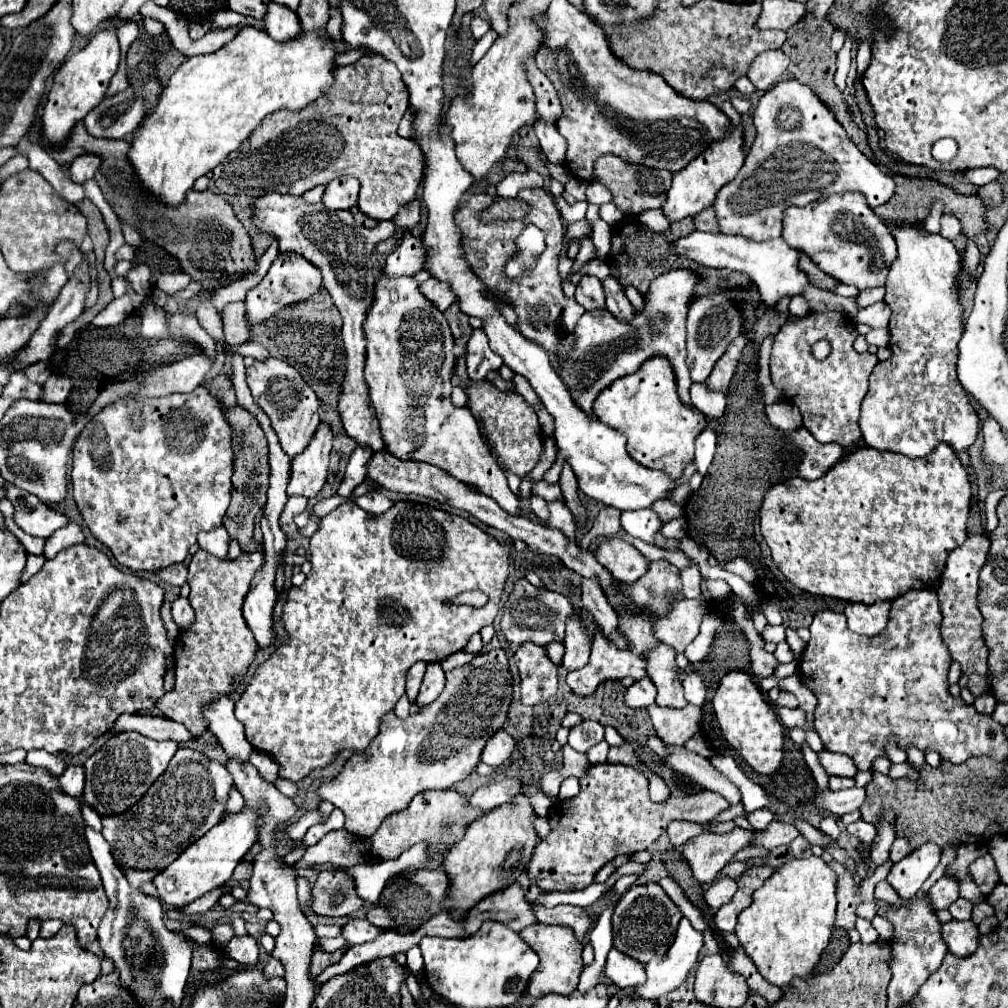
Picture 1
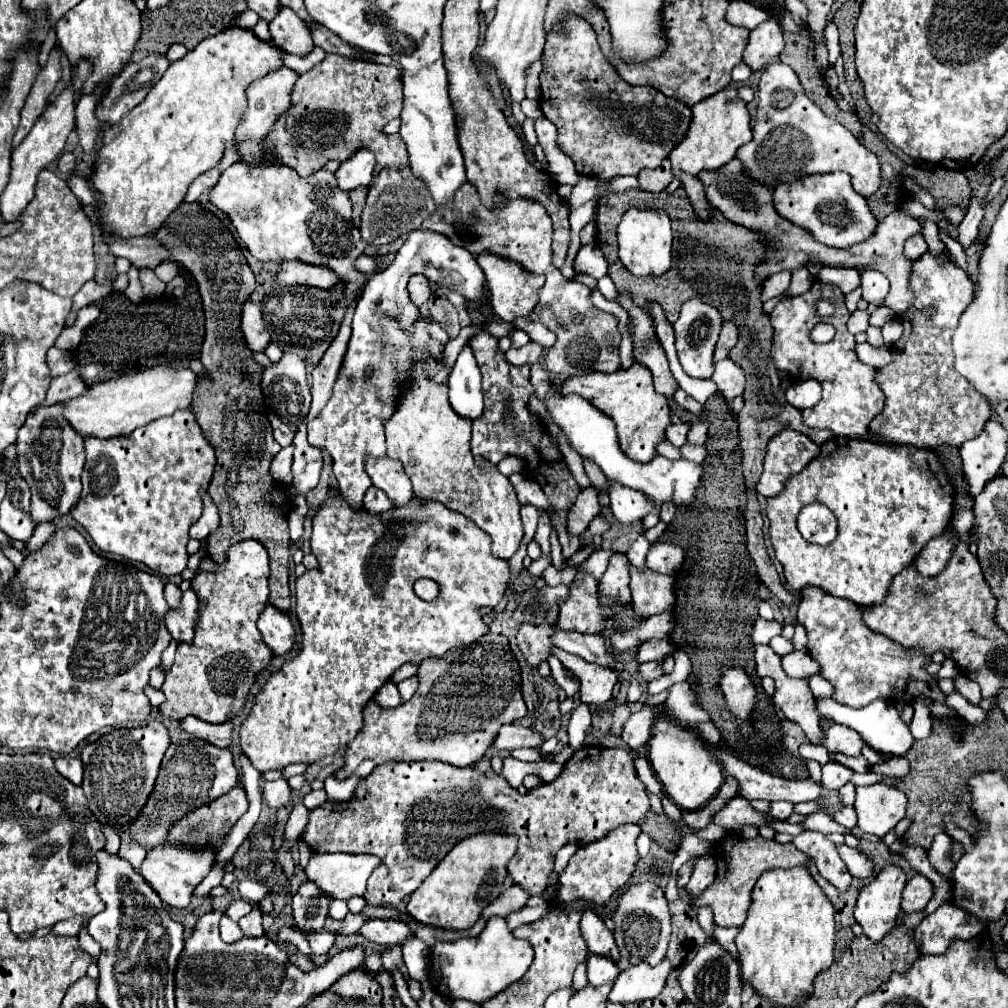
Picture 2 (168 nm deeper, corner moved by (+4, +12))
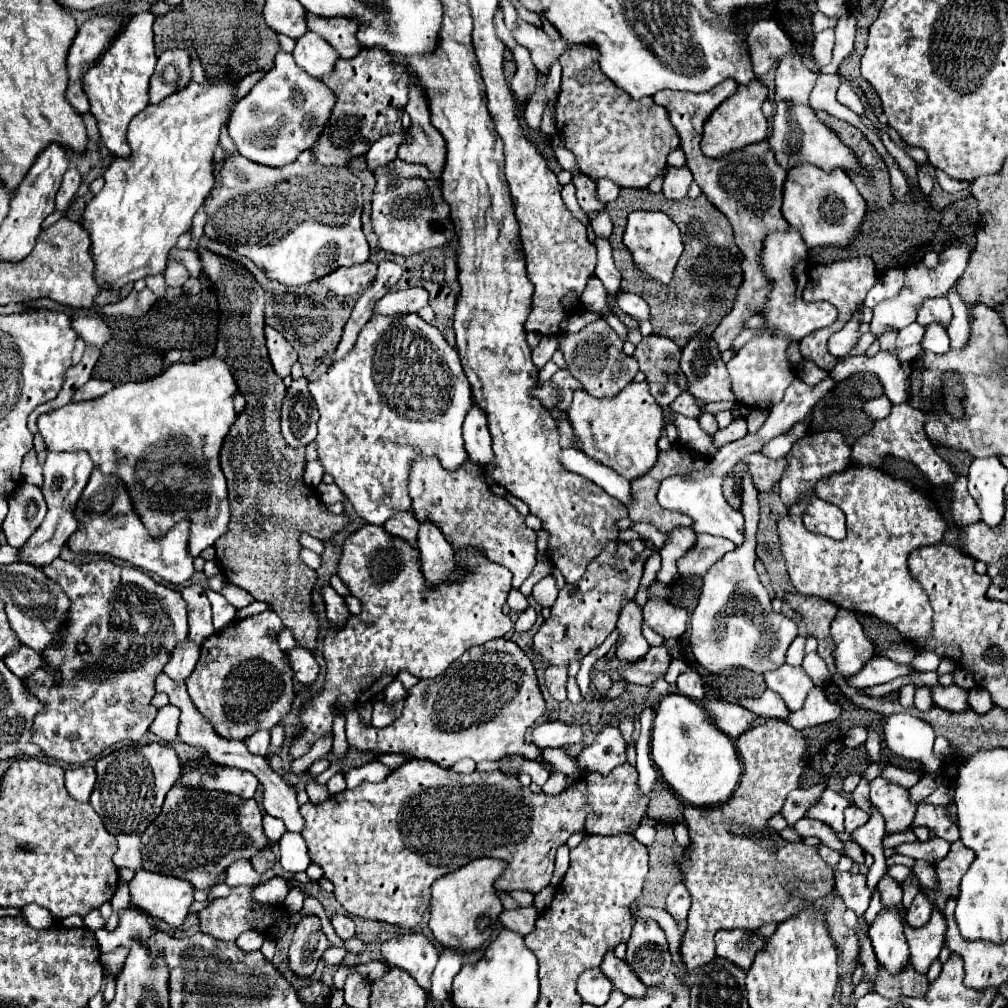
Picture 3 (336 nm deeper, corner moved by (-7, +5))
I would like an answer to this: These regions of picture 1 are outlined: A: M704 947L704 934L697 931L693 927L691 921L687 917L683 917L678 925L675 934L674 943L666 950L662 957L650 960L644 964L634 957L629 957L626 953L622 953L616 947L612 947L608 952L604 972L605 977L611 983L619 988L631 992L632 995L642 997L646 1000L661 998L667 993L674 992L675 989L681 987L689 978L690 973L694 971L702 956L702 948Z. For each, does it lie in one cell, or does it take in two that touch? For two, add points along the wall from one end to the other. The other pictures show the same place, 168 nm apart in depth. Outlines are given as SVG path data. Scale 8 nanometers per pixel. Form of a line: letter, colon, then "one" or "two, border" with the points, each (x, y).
A: two, border (645, 964), (646, 978), (631, 992)

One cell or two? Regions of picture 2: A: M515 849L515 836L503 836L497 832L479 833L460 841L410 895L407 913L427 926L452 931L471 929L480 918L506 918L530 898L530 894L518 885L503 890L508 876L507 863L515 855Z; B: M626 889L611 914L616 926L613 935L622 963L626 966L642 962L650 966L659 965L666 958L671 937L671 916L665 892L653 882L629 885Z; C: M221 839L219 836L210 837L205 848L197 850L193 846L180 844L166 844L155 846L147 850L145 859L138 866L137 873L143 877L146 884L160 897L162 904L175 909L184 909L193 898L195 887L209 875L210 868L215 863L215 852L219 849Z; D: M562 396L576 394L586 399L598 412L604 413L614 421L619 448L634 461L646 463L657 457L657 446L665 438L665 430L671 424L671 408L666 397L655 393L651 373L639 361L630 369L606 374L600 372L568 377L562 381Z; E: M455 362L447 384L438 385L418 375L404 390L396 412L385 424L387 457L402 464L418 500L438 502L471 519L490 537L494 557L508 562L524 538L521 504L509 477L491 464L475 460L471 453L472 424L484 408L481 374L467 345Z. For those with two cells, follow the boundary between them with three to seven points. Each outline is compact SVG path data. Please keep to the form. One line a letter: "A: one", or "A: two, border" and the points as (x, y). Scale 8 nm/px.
A: two, border (503, 890), (483, 910), (481, 917)
B: one
C: one
D: one
E: two, border (447, 384), (446, 398), (449, 406), (461, 417), (472, 421)

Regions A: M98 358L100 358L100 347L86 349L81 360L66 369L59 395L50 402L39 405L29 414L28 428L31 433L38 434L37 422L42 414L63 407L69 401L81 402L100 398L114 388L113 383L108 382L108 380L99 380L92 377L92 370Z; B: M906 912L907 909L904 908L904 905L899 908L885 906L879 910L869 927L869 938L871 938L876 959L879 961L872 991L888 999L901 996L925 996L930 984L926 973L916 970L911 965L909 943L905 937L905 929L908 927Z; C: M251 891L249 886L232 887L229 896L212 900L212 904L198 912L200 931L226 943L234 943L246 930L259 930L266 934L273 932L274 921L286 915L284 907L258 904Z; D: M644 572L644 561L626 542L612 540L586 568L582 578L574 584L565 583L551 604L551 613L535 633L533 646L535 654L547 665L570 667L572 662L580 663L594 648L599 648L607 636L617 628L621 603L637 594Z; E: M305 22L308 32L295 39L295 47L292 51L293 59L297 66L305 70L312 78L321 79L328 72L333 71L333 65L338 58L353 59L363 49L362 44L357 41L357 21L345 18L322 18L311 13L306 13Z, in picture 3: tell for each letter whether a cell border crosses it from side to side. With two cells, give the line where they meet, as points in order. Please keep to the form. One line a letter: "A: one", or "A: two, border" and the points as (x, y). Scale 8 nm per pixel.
A: two, border (91, 378), (71, 395), (72, 400)
B: two, border (909, 961), (894, 974), (879, 964)
C: one
D: one
E: two, border (308, 31), (314, 31), (320, 35), (336, 51), (339, 57)

